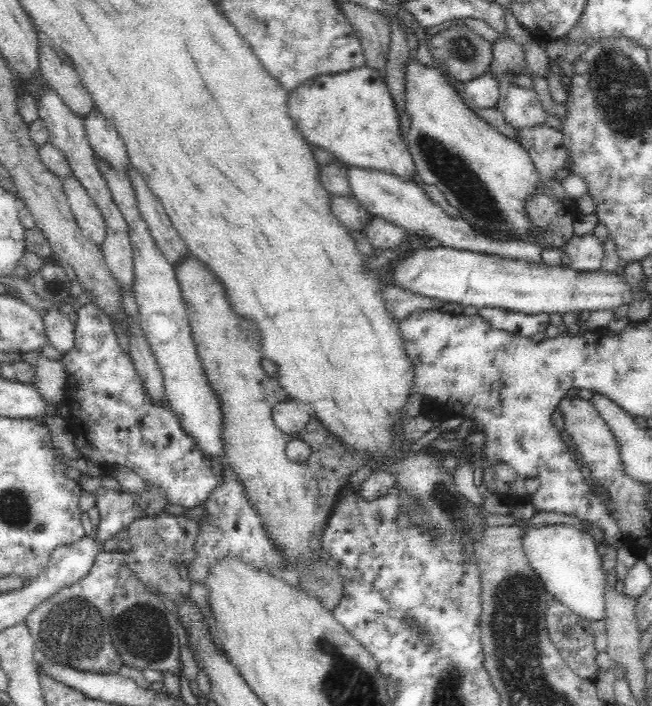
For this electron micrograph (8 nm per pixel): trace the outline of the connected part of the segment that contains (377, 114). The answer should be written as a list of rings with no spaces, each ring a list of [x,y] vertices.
[[[366,65],[354,70],[329,75],[314,75],[288,93],[288,110],[297,130],[311,146],[319,146],[347,165],[386,171],[402,179],[414,181],[418,176],[408,142],[400,135],[400,113],[390,95],[382,71]]]

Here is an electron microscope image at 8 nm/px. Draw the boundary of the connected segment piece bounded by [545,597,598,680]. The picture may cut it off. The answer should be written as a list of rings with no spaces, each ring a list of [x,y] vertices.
[[[553,597],[549,600],[545,617],[550,640],[560,651],[564,662],[576,675],[595,680],[598,674],[598,651],[594,647],[594,628],[590,622],[582,620]]]

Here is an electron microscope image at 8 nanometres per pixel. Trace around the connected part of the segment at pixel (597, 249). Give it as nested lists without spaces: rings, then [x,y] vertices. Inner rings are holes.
[[[594,234],[574,236],[559,249],[562,252],[561,266],[579,272],[600,271],[604,258],[603,244]]]

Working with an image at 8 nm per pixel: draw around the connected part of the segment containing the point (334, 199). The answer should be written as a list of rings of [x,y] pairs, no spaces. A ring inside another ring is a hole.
[[[330,193],[329,205],[334,217],[348,230],[362,232],[373,217],[371,213],[368,213],[362,207],[353,195]]]

